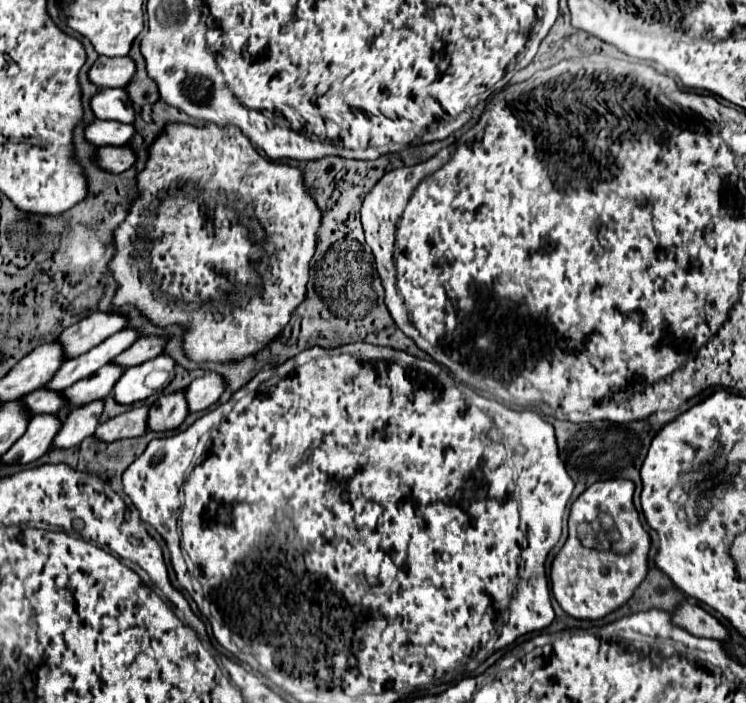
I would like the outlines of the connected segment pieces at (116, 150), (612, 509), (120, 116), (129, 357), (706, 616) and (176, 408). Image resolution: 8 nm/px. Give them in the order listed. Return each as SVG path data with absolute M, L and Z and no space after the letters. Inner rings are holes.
M105 146L97 152L97 162L109 172L123 172L135 164L135 150L131 146Z
M623 478L595 482L571 506L567 542L551 564L551 590L559 606L573 618L599 620L615 612L647 576L651 536L639 520L633 492L635 484ZM605 518L615 522L617 532L605 532Z
M107 88L91 98L91 108L101 120L117 120L131 124L135 118L135 110L129 102L129 94L125 88Z
M143 336L133 346L129 346L123 354L119 354L113 362L121 364L123 368L131 368L159 356L165 350L165 346L167 346L165 336Z
M683 602L675 612L673 612L673 622L681 628L685 628L687 632L691 632L693 636L701 636L701 638L713 638L713 640L729 640L729 630L717 620L713 618L709 612L705 612L701 606L697 604L689 604Z
M183 390L171 392L171 394L161 394L149 410L149 428L155 432L171 430L177 428L185 416L189 414L189 406L185 402Z

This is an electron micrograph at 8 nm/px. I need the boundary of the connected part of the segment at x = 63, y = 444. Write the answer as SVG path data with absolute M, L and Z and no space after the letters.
M99 400L99 402L89 402L89 406L73 408L65 418L63 428L55 436L53 448L71 448L71 446L77 446L83 438L91 436L93 430L99 426L103 404L105 402Z

